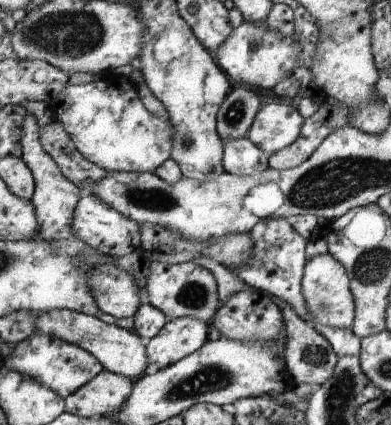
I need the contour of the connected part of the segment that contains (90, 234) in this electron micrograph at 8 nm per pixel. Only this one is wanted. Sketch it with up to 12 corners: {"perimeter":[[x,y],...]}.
{"perimeter":[[83,195],[73,232],[103,254],[142,249],[142,228],[107,202]]}

